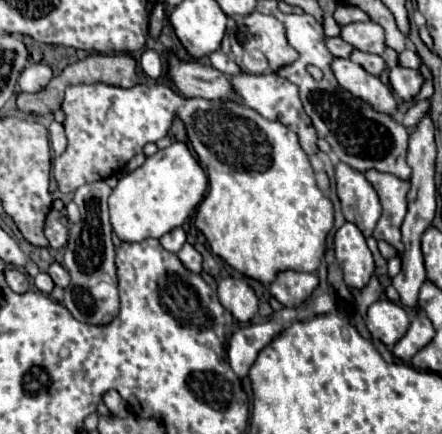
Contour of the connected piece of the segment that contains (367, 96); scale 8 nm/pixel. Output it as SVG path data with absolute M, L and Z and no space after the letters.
M336 57L330 67L342 89L350 91L354 97L364 99L376 111L382 111L388 115L396 113L396 99L392 91L378 77L366 73L358 63Z

